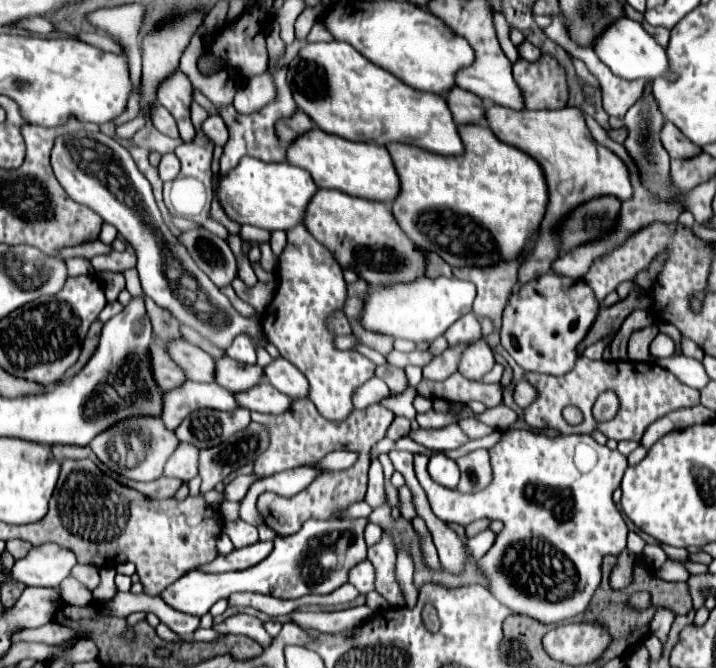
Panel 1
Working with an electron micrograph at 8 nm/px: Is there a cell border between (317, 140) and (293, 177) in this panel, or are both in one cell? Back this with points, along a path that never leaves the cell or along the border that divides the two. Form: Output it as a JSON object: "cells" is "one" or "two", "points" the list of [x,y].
{"cells":"two","points":[[287,161],[293,166],[307,170],[312,176],[313,182],[318,186],[318,189]]}

